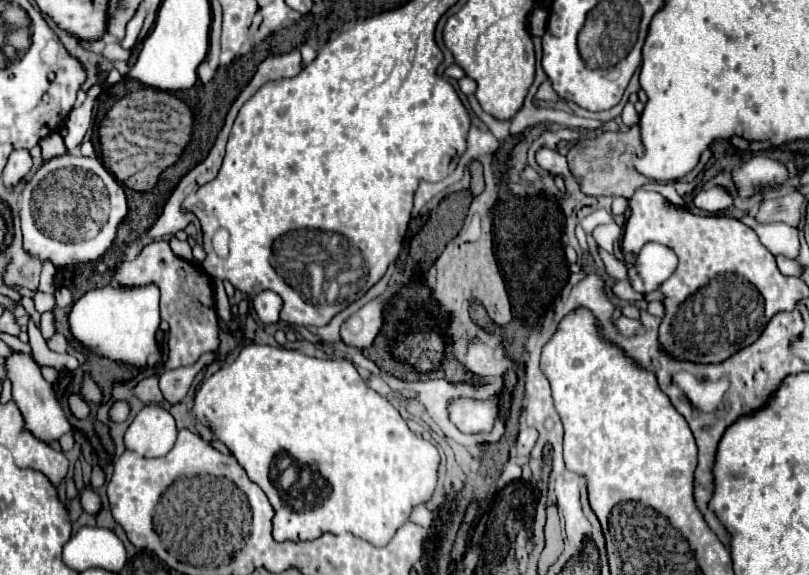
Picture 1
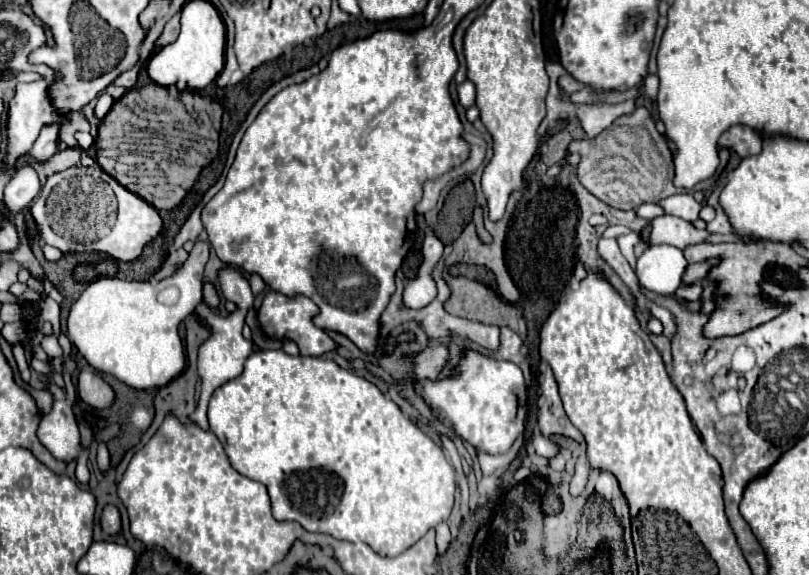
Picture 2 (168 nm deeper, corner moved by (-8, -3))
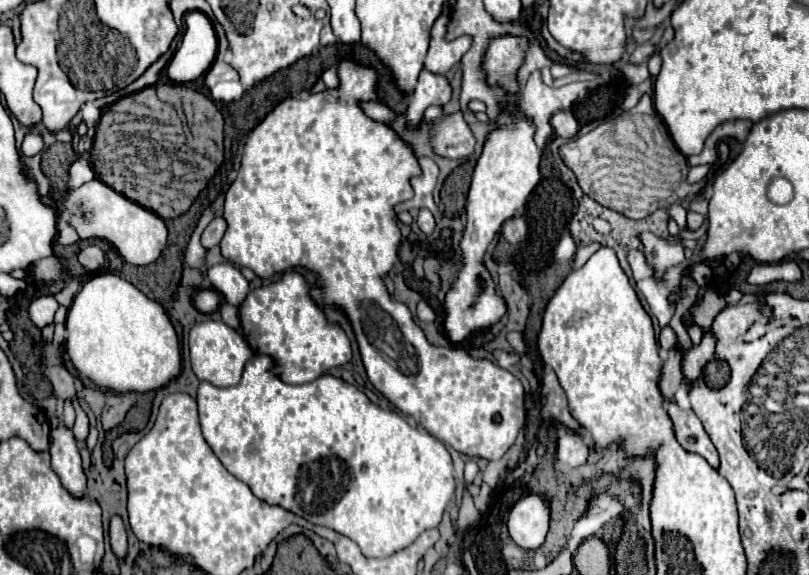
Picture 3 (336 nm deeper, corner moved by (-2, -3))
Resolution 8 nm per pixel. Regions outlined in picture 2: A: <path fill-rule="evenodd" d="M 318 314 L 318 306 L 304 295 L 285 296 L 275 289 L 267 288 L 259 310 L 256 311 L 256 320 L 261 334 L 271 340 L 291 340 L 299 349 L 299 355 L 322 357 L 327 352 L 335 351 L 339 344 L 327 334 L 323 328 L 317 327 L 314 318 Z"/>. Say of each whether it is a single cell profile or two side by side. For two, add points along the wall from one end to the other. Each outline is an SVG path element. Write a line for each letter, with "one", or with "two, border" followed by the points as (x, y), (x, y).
A: one

